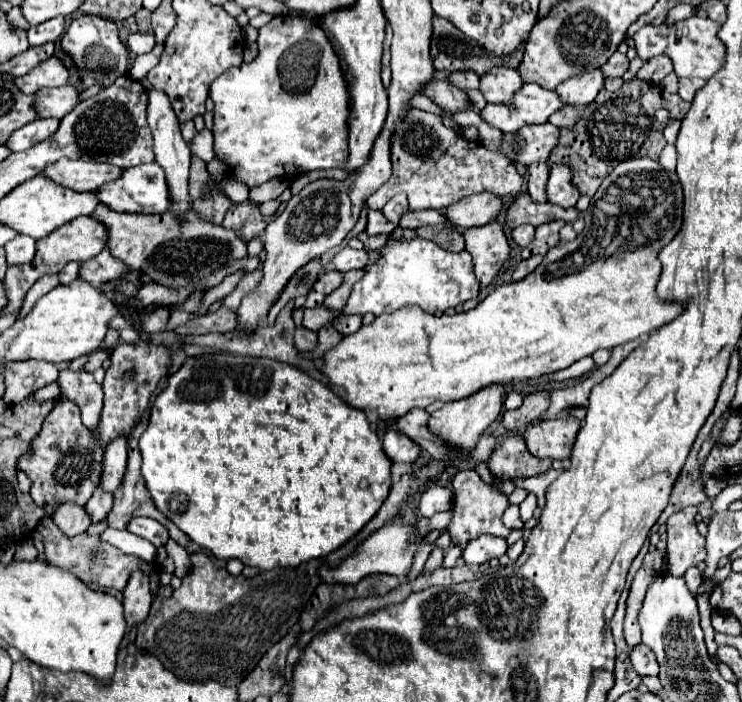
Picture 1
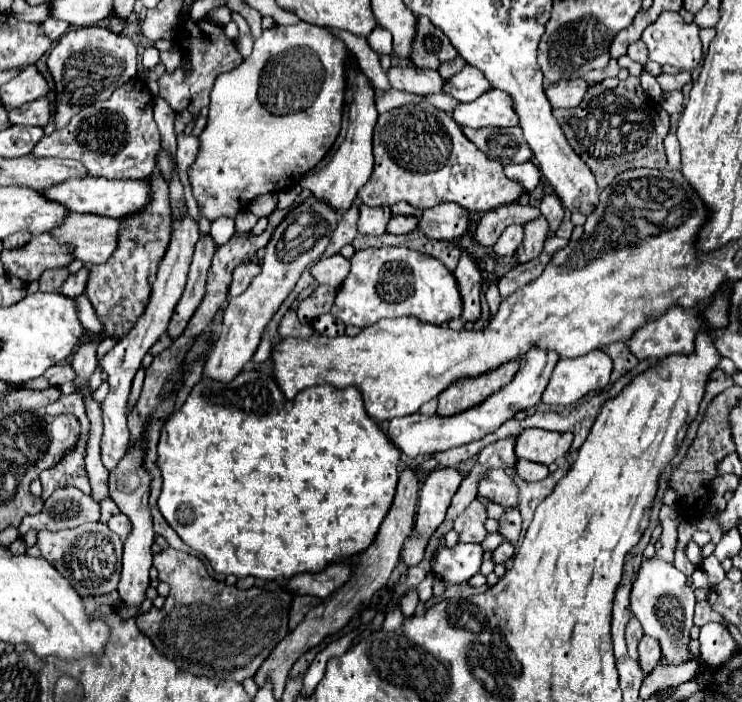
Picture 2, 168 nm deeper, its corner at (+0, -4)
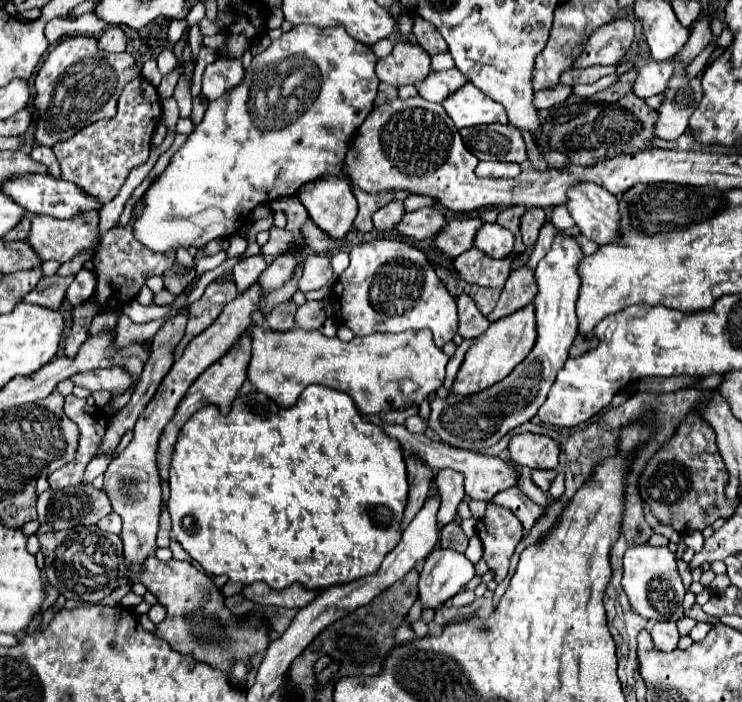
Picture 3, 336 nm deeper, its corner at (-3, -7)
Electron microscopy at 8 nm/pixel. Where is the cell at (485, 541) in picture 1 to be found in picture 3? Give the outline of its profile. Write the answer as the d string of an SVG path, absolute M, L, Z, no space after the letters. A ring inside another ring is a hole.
M434 548L420 572L418 596L424 608L436 608L456 596L476 576L474 564L456 550Z

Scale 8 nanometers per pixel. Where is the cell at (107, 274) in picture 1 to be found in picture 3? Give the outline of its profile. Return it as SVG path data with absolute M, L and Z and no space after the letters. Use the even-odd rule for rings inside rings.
M54 274L54 276L48 276L48 278L40 278L36 288L24 300L32 302L32 304L48 306L52 310L60 310L64 298L66 298L66 290L72 282L74 282L74 276L62 278L62 276Z

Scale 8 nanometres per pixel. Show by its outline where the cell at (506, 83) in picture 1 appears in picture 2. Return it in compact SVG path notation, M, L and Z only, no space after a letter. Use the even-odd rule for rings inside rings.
M463 67L459 73L455 73L453 77L449 77L445 81L445 91L447 95L451 95L457 101L473 101L479 95L483 95L489 87L489 81L481 75L481 71L477 71L475 67Z

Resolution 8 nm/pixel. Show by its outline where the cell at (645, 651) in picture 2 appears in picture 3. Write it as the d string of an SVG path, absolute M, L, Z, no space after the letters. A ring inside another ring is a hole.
M656 622L652 626L650 634L652 634L652 642L654 642L656 650L662 650L662 652L676 650L680 634L678 634L678 628L674 622Z

